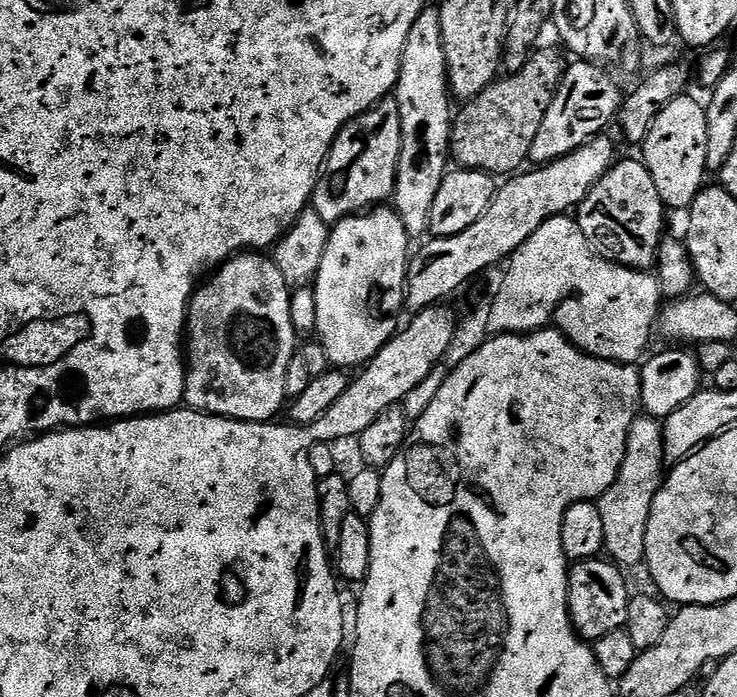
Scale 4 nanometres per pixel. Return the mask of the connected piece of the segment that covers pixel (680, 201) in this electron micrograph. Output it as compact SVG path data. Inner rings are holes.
M685 94L674 98L654 118L654 126L650 126L650 134L646 134L642 145L642 159L650 170L650 178L654 178L654 186L658 189L658 198L662 198L665 209L691 208L694 198L698 198L701 188L705 187L704 176L709 175L706 162L706 114L705 105L700 104Z

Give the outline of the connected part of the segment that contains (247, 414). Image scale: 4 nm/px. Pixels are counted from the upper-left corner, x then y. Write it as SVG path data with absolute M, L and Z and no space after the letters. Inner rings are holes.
M237 254L215 269L192 293L188 301L186 321L186 371L184 373L183 403L194 412L207 412L210 416L225 416L228 420L249 420L255 424L272 422L277 419L280 407L286 404L286 370L290 370L290 358L298 352L298 334L294 322L290 322L290 302L292 292L278 266L264 254Z

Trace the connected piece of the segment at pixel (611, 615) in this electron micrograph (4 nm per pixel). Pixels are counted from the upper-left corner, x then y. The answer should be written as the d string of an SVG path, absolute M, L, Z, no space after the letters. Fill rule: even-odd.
M607 558L594 560L577 560L568 570L568 619L581 640L595 642L602 634L610 634L614 630L625 627L628 622L628 601L630 591L624 581L625 573Z

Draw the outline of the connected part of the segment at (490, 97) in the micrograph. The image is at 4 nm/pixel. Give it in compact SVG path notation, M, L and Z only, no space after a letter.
M542 48L533 51L528 61L522 66L522 70L505 75L505 80L504 77L497 79L495 84L482 90L482 94L467 101L461 112L459 109L455 113L452 121L450 156L455 163L457 160L460 168L486 172L493 178L508 178L525 167L530 154L530 145L538 135L538 130L542 126L542 118L546 118L546 110L550 110L550 102L554 102L554 94L562 82L566 67L566 60L563 60L554 49Z

